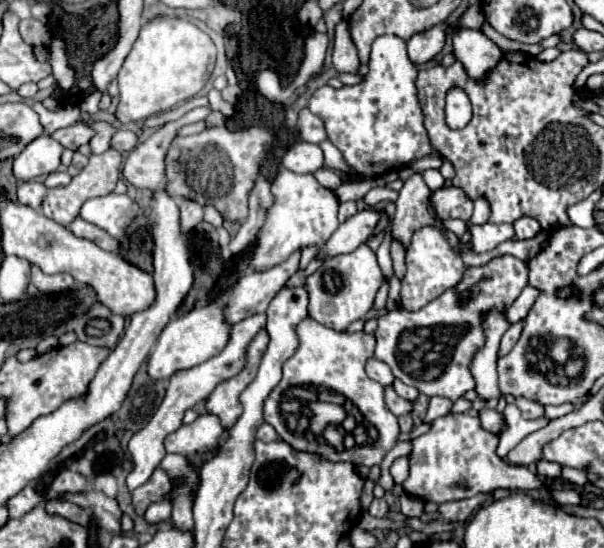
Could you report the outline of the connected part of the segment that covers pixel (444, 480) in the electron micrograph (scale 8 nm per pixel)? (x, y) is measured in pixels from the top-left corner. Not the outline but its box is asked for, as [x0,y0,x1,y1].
[402,414,542,502]

